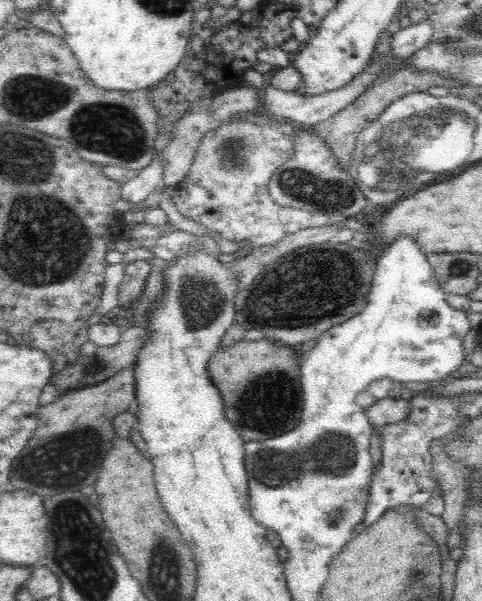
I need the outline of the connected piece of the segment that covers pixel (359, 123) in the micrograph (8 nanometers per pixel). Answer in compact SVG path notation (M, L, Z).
M400 69L385 78L378 78L376 83L372 84L366 91L362 92L350 105L342 108L338 113L331 115L328 120L314 125L312 134L318 137L334 154L338 160L338 168L348 169L351 162L356 142L361 132L372 122L375 121L389 103L401 98L403 95L414 92L426 92L428 87L438 85L438 87L460 87L462 82L454 78L448 78L432 72L419 72L415 69Z

